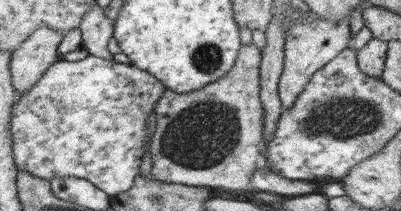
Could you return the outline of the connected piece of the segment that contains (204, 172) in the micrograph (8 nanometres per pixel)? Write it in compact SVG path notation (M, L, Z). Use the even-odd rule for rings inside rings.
M242 45L235 68L226 75L191 94L177 94L166 89L154 111L156 132L152 135L150 152L153 156L155 179L167 183L197 187L223 187L235 191L252 190L252 179L262 164L262 143L265 141L266 109L262 101L263 50L257 45Z

